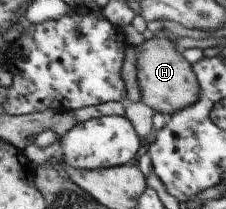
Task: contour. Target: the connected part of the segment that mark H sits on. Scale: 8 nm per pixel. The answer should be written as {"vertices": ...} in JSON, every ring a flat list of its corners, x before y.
{"vertices":[[162,28,151,39,137,47,137,76,141,86,142,102,167,117,177,114,187,106,194,105,201,97,199,78,194,64,190,64,182,50,176,48,171,34]]}

